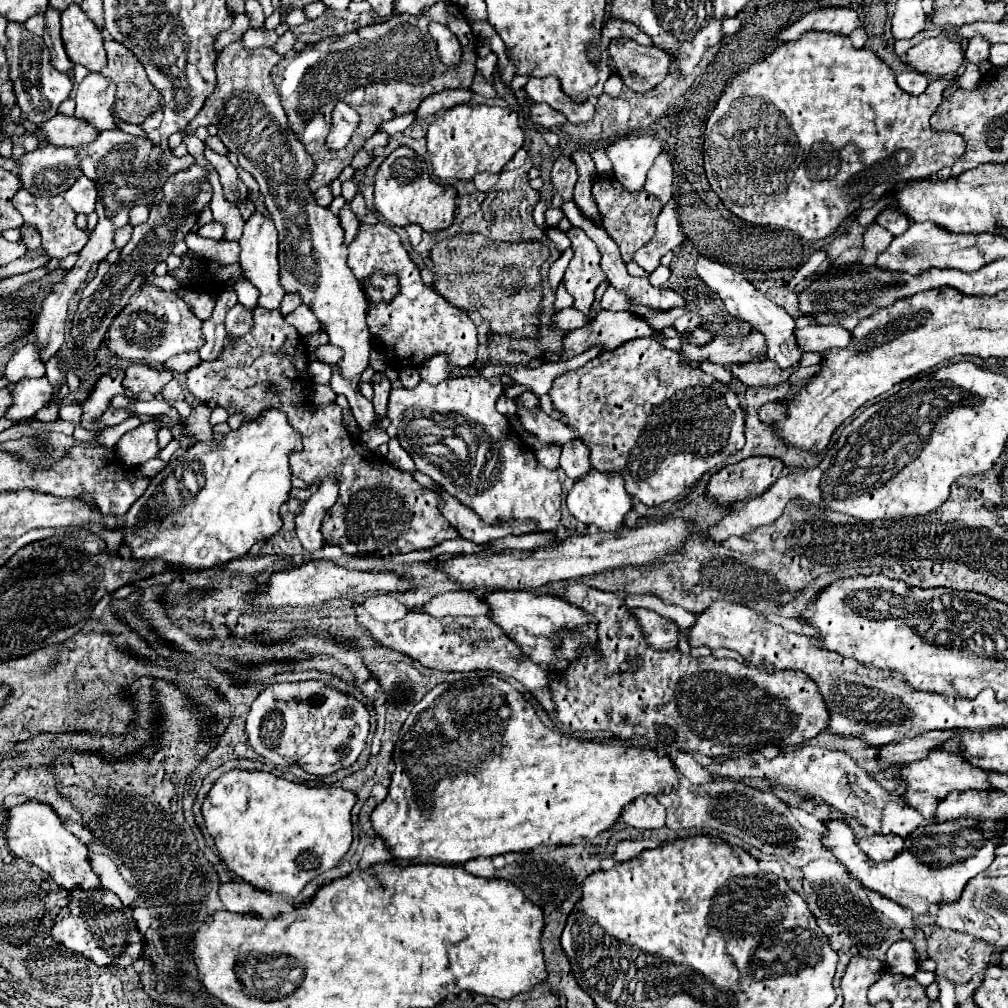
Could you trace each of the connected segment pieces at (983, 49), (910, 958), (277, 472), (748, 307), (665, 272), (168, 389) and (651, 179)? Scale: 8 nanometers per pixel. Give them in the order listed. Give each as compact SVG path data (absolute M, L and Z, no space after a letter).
M976 36L968 42L968 48L966 48L966 60L972 62L972 64L980 64L984 60L988 60L988 50L990 50L990 42Z
M898 940L888 948L888 954L886 954L888 972L902 974L902 976L914 976L916 962L918 962L918 956L914 952L914 946L908 940Z
M268 410L260 420L242 422L242 426L230 432L222 442L196 442L178 460L170 460L166 468L152 478L144 496L130 506L122 526L124 546L130 548L134 560L162 560L178 572L212 570L228 564L232 558L246 556L256 542L268 540L280 530L282 520L278 512L282 502L288 500L292 476L288 452L300 448L300 434L290 428L280 410Z
M700 258L696 264L696 272L698 276L722 298L726 310L752 324L756 330L760 330L766 336L767 358L776 362L780 368L790 368L794 364L800 362L802 358L802 350L796 344L796 336L794 336L794 320L788 316L788 312L784 308L780 308L778 304L774 304L772 300L768 300L760 290L754 288L754 284L750 284L742 274L736 274L734 270L730 270L728 266L710 260L710 258Z
M660 265L656 270L654 270L654 272L649 275L648 280L652 286L661 287L668 281L670 276L670 268Z
M170 380L170 382L164 386L162 396L164 396L166 402L168 402L168 400L184 400L184 390L182 390L182 386L180 386L178 380Z
M662 152L656 160L654 160L654 166L650 168L648 172L648 180L646 180L646 186L644 190L652 196L656 196L660 200L662 206L668 204L668 200L672 198L672 172L666 172L666 164L670 164L668 156Z

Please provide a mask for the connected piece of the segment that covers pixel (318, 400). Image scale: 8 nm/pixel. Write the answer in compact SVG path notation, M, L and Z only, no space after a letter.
M324 384L324 386L314 386L312 388L312 402L316 406L324 406L324 404L330 404L336 400L336 392L330 388L330 384Z

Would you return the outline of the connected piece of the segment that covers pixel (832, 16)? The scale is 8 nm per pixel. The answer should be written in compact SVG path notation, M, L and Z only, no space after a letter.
M816 8L816 12L808 12L804 20L796 20L796 24L786 28L780 34L780 42L798 40L806 32L838 32L846 36L858 26L860 22L856 12L848 8Z

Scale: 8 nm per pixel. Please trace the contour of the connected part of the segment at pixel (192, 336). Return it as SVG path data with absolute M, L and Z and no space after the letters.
M146 284L136 294L132 294L132 300L112 320L106 346L120 360L162 366L176 354L198 352L204 344L200 328L202 320L176 292L166 292L154 284Z

